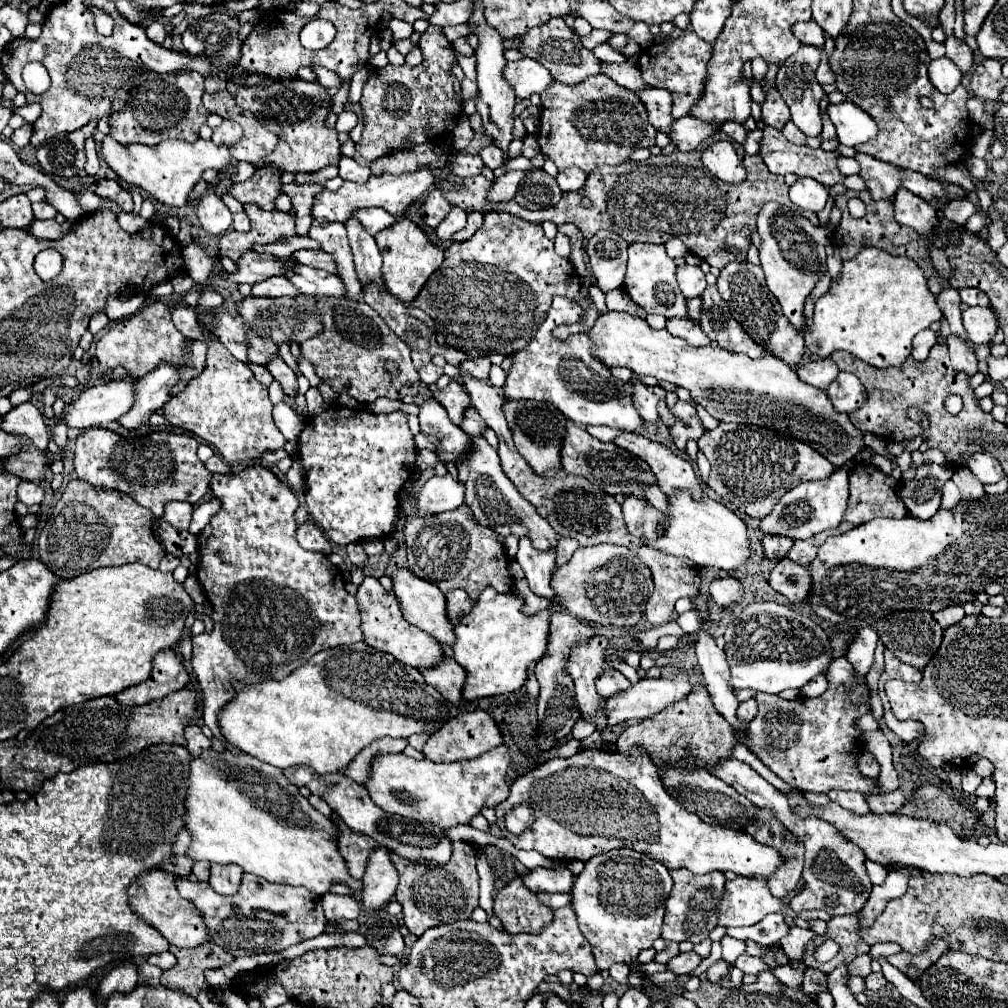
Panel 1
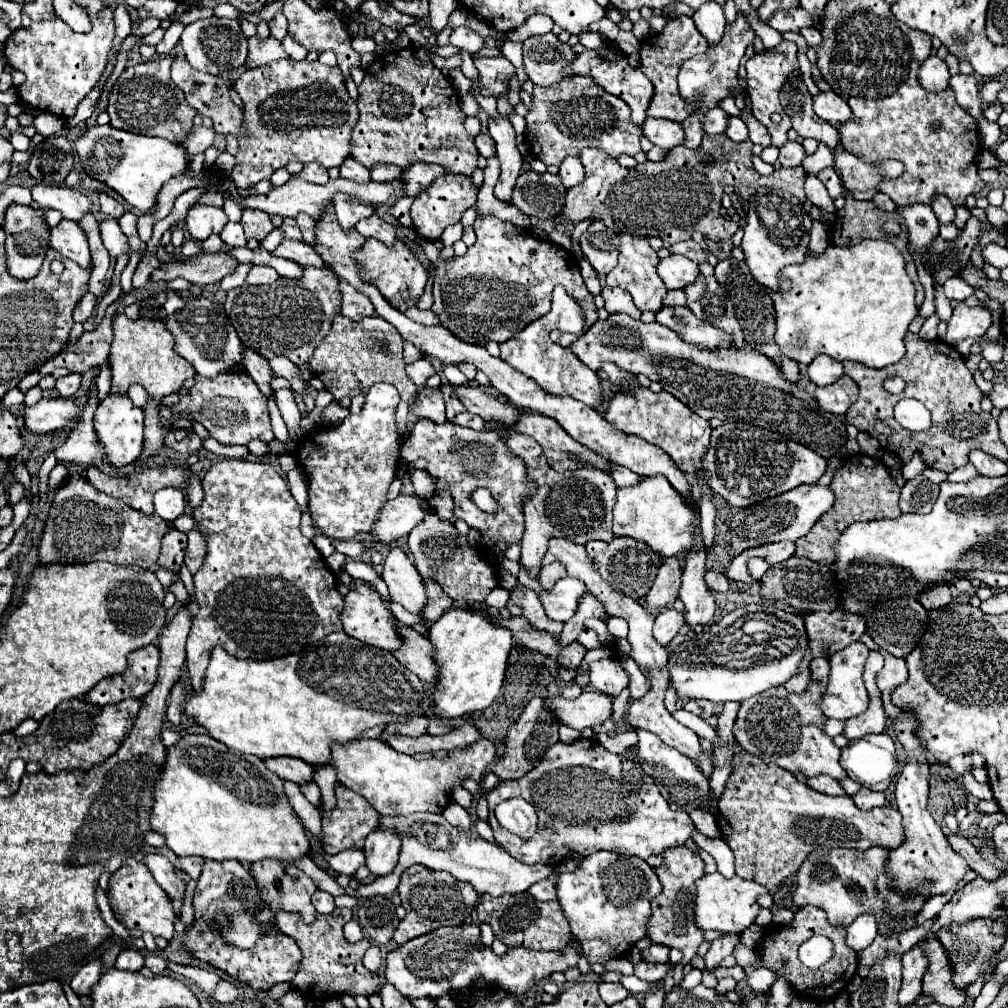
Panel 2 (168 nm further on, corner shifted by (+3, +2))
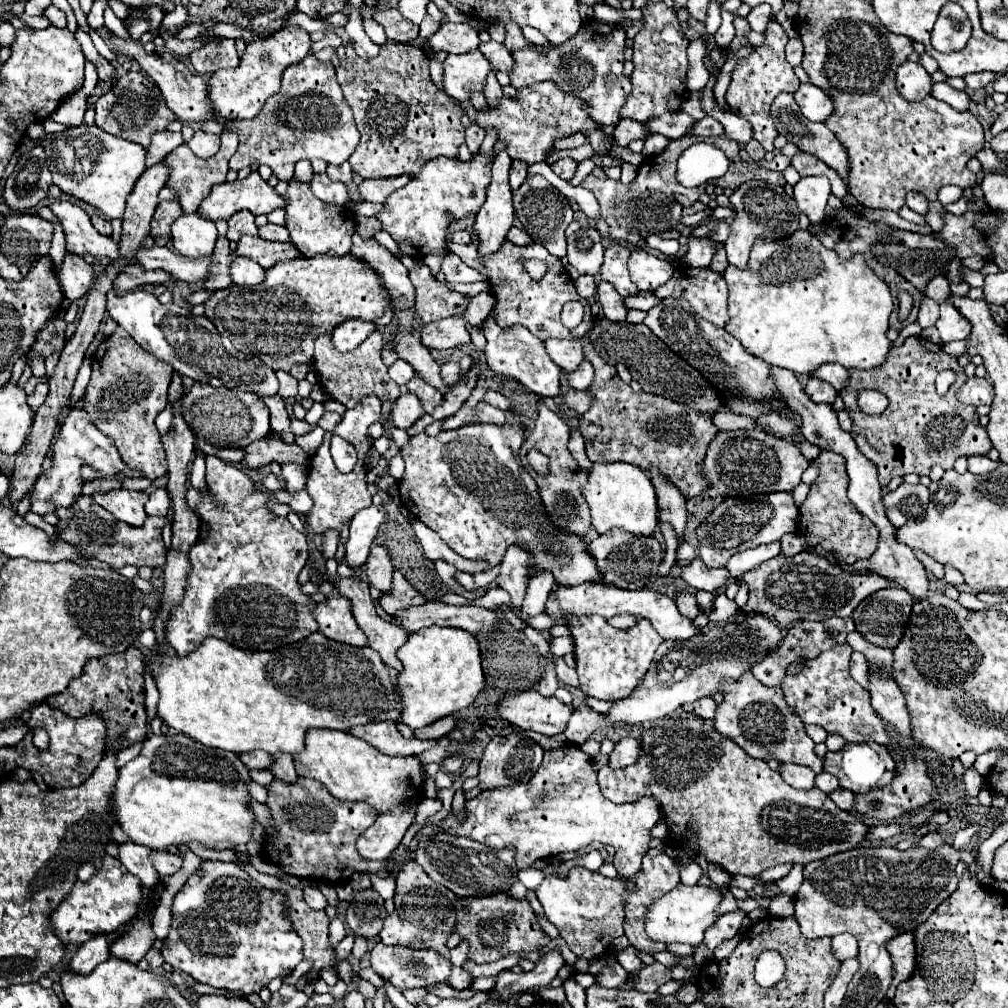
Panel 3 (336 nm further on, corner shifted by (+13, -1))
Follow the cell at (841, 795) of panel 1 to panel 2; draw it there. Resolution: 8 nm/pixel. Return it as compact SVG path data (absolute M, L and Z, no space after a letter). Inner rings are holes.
M818 775L818 777L812 777L812 779L808 779L808 787L812 787L814 791L820 791L820 793L824 793L824 795L846 795L846 791L842 789L842 785L836 781L836 779L832 779L832 777L828 777L828 775Z

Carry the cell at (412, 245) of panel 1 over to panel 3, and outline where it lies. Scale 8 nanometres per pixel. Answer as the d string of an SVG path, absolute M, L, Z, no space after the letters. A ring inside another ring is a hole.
M346 254L342 258L334 256L314 256L296 258L288 262L278 262L266 270L266 278L258 286L236 286L214 292L204 302L204 316L216 326L220 334L232 340L232 344L244 354L258 354L274 372L290 372L294 364L310 364L314 358L314 340L324 334L332 334L336 326L350 318L360 318L372 322L384 314L384 306L390 306L390 294L380 286L380 276L368 268L362 260Z

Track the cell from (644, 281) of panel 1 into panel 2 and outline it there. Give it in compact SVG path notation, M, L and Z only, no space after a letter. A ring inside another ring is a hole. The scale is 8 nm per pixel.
M620 235L620 257L618 257L618 265L614 267L612 275L606 277L606 285L626 289L632 295L634 305L640 311L658 313L664 307L664 297L668 293L664 281L658 277L658 271L656 271L656 265L658 263L660 263L660 257L648 245L648 239L644 239L644 237L632 237L632 235Z

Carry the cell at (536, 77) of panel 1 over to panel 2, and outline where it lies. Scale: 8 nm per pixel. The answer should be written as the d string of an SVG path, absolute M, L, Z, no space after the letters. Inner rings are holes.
M502 55L498 57L486 57L486 59L474 59L474 65L480 73L480 85L472 85L472 91L478 91L482 95L498 95L504 93L510 85L510 79L516 73L516 67Z

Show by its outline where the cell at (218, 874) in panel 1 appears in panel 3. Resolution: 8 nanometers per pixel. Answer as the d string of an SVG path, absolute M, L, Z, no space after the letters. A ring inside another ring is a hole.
M204 860L196 874L178 890L172 902L172 926L162 954L168 964L212 988L226 988L236 996L256 994L276 976L286 976L304 958L302 938L296 934L288 912L286 892L270 890L254 882L238 864Z

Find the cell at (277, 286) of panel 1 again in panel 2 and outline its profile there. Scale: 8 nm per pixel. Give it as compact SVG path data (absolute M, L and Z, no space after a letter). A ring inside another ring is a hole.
M254 265L248 273L248 285L264 285L264 283L274 283L278 281L280 275L272 269L272 267L262 267L262 265Z

